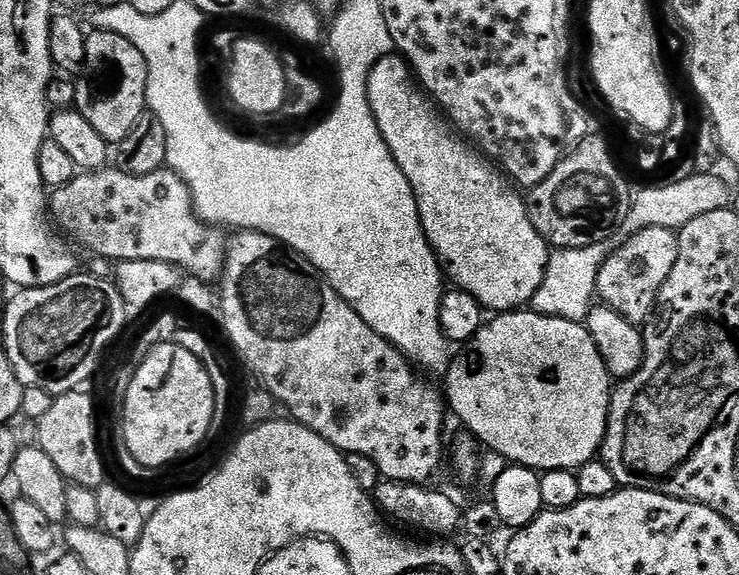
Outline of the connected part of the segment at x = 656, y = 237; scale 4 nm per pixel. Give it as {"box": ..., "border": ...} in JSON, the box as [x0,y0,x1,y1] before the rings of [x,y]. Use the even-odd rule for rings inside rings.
{"box":[596,226,678,326],"border":[[[650,226],[646,230],[638,230],[638,234],[631,236],[622,247],[613,250],[598,270],[596,294],[599,303],[603,307],[622,314],[622,318],[626,318],[632,324],[637,326],[647,324],[648,317],[656,308],[658,290],[662,290],[662,282],[670,278],[670,270],[674,270],[674,262],[678,262],[678,235],[673,229]]]}

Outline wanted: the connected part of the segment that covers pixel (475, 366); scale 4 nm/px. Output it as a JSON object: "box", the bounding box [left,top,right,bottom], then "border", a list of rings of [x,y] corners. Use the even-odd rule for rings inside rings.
{"box":[446,310,614,473],"border":[[[517,310],[496,314],[478,330],[474,339],[469,340],[464,352],[453,359],[447,373],[448,392],[446,391],[446,404],[449,409],[456,411],[456,416],[465,424],[463,426],[472,433],[485,449],[492,449],[506,460],[521,464],[523,468],[534,468],[541,473],[559,468],[575,470],[583,466],[587,460],[597,459],[604,443],[604,435],[608,432],[608,407],[612,401],[614,381],[606,370],[606,362],[602,362],[602,354],[598,354],[598,346],[594,346],[594,338],[590,338],[587,327],[575,320],[563,320],[553,316],[543,316],[531,310]]]}

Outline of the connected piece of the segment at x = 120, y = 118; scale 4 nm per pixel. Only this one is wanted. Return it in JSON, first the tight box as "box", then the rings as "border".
{"box":[74,30,148,146],"border":[[[92,30],[85,35],[84,41],[86,42],[86,62],[84,71],[79,73],[78,79],[75,81],[74,108],[75,111],[82,114],[82,118],[86,118],[86,122],[90,122],[90,126],[94,126],[94,130],[98,130],[98,134],[102,134],[102,138],[108,140],[109,145],[116,146],[119,145],[122,138],[126,138],[126,134],[130,134],[130,130],[134,130],[134,122],[138,122],[138,118],[145,115],[148,102],[146,58],[142,58],[138,46],[126,42],[126,38],[122,38],[122,34]]]}

